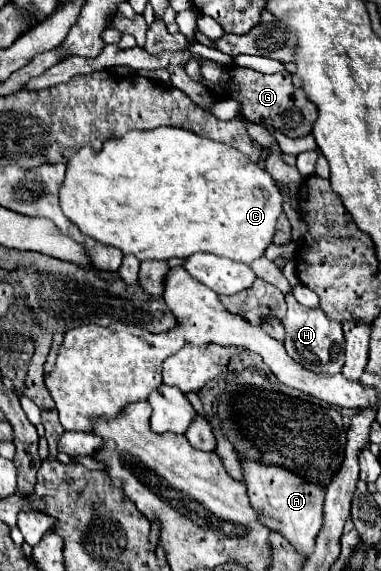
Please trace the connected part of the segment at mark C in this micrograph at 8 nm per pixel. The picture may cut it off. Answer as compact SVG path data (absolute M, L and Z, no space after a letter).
M156 127L154 131L128 131L120 139L106 141L100 151L82 147L74 153L66 163L60 209L86 237L118 247L124 255L134 255L140 261L214 253L232 261L252 263L272 243L276 221L282 213L282 195L272 175L240 151L180 127Z

